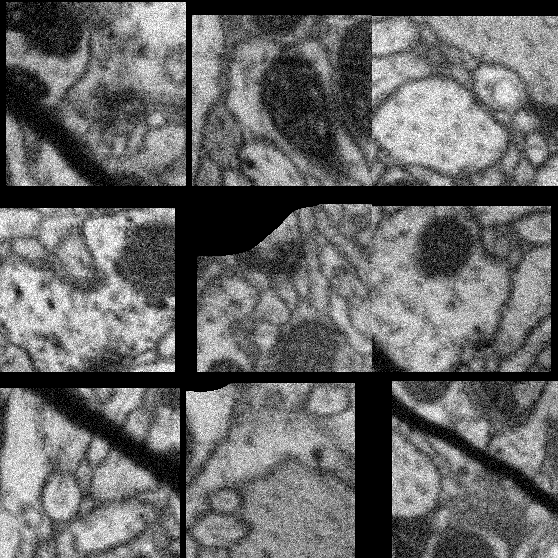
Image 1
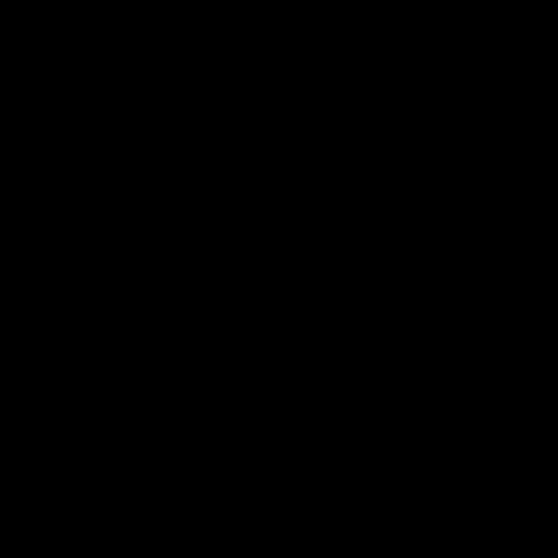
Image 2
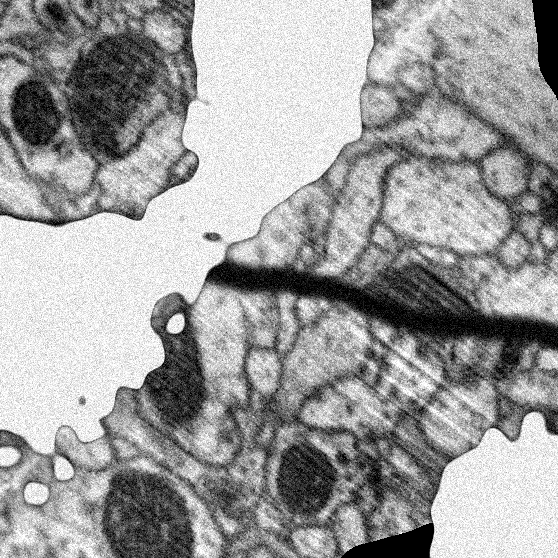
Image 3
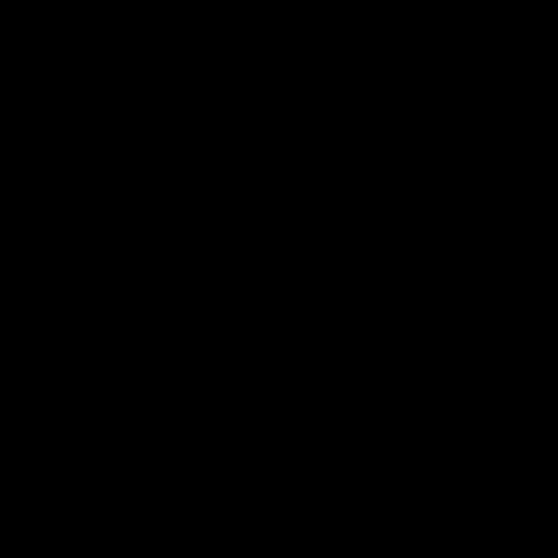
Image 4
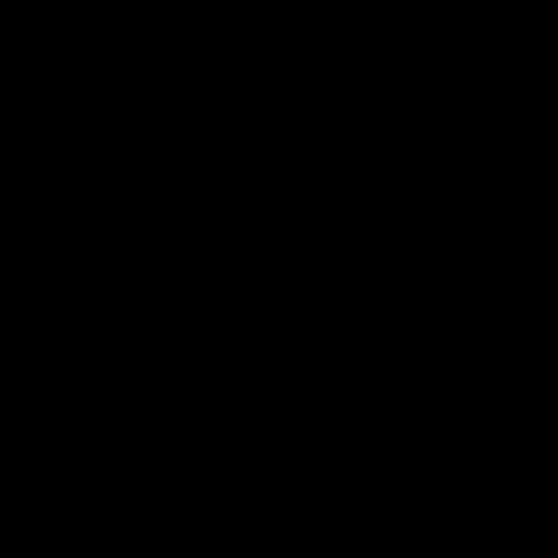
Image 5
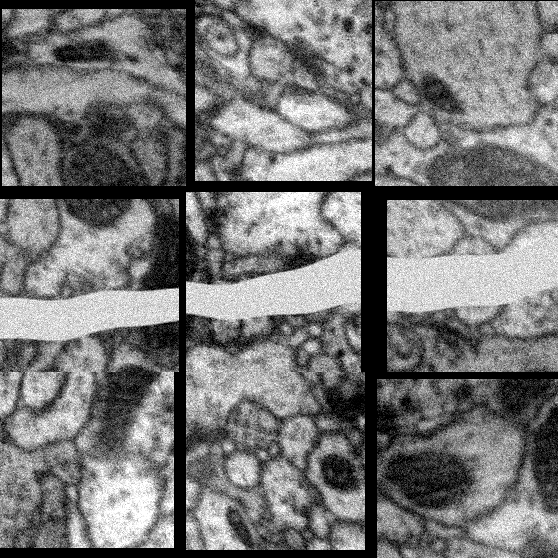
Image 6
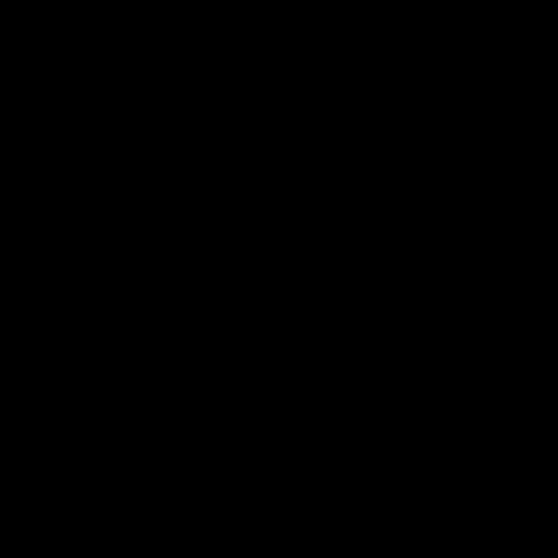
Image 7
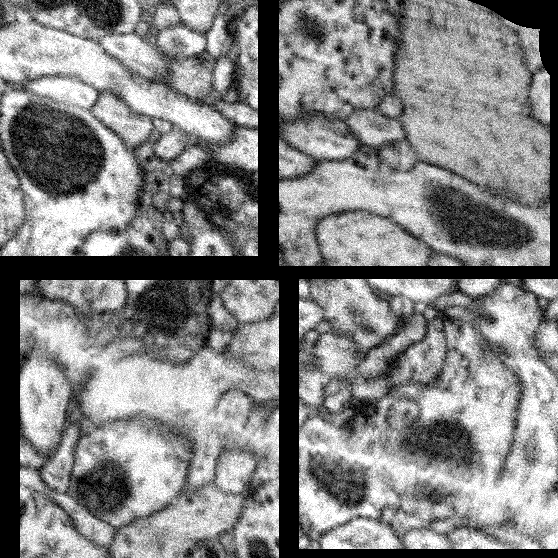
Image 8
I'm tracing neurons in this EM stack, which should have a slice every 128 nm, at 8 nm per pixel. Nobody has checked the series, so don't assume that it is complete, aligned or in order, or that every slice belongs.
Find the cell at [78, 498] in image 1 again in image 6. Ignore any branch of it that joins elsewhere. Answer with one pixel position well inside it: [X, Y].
[243, 468]

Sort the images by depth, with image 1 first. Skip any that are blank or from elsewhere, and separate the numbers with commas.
1, 3, 8, 6

